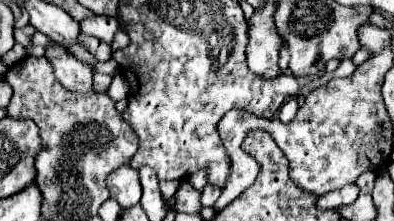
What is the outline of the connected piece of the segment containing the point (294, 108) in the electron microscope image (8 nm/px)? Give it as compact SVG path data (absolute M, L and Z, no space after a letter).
M290 98L290 100L282 106L278 118L280 118L282 122L290 122L290 120L296 116L296 112L298 112L298 100L296 100L296 98Z

